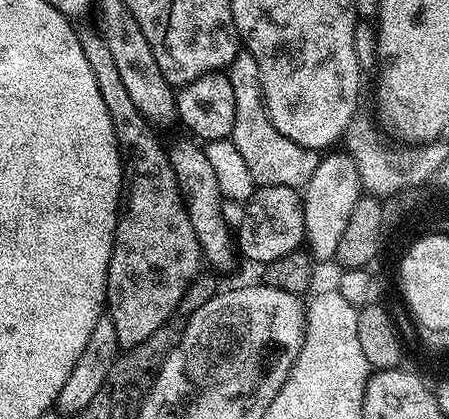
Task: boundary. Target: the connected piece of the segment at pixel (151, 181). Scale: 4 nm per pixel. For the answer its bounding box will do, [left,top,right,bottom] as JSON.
[79,27,202,350]

